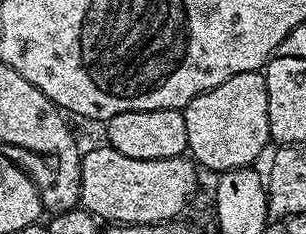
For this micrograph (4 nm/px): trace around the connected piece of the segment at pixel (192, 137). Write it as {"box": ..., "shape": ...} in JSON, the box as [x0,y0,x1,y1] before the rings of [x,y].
{"box":[182,71,272,173],"shape":[[[260,71],[238,73],[182,108],[191,158],[211,173],[252,167],[272,139],[268,112],[268,80]]]}

